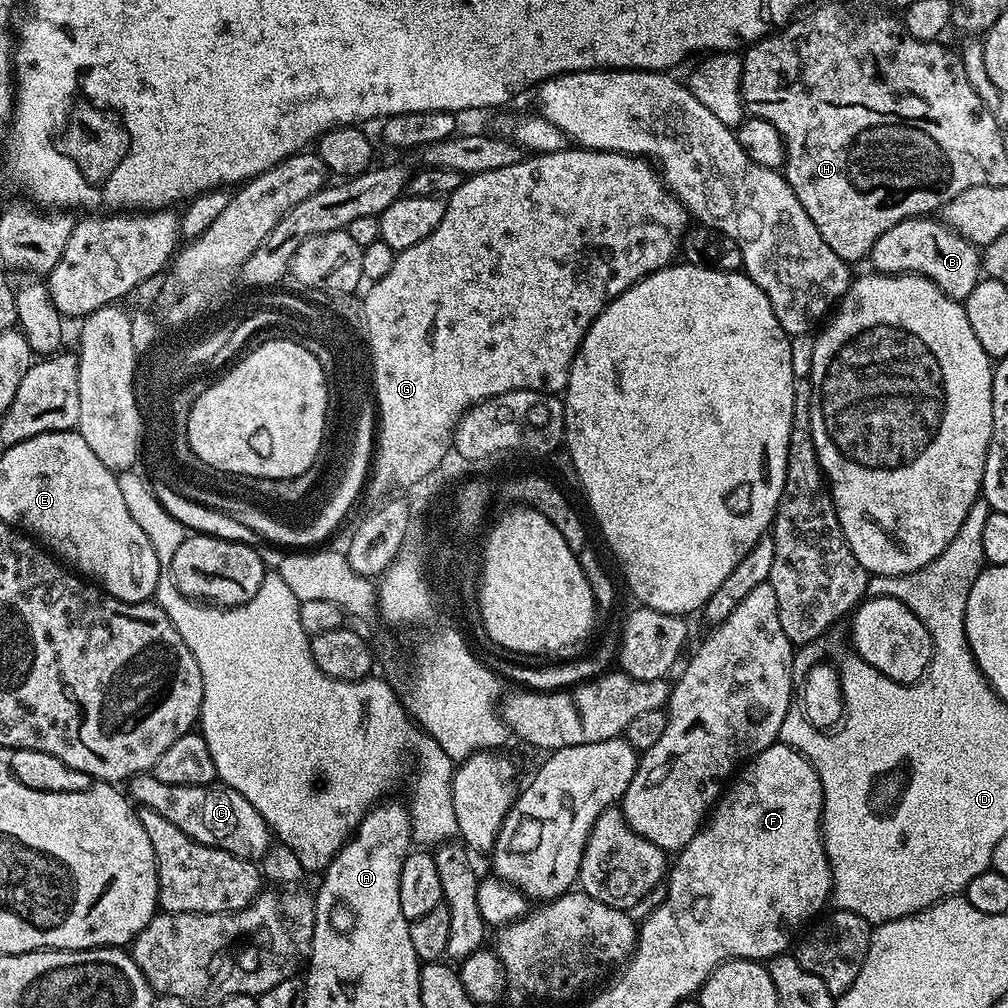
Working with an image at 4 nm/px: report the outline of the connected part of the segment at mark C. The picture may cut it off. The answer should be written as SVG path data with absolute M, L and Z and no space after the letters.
M147 771L131 777L127 781L126 792L140 808L149 808L154 810L154 814L162 814L166 822L174 822L182 834L194 838L194 842L202 842L202 846L214 846L243 860L258 862L274 843L272 829L262 814L258 814L258 810L254 810L254 806L250 806L250 802L238 794L238 790L228 788L225 784L170 786L170 782L158 782L158 778Z

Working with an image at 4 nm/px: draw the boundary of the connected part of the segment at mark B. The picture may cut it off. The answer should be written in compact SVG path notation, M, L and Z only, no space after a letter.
M931 215L912 216L909 220L898 222L890 226L890 230L883 232L874 242L870 253L870 261L877 273L880 274L915 274L925 276L932 280L952 300L965 301L968 299L970 290L982 279L982 252L976 245L972 244L966 238L962 238L955 232L950 225L945 224L939 218L933 218Z

